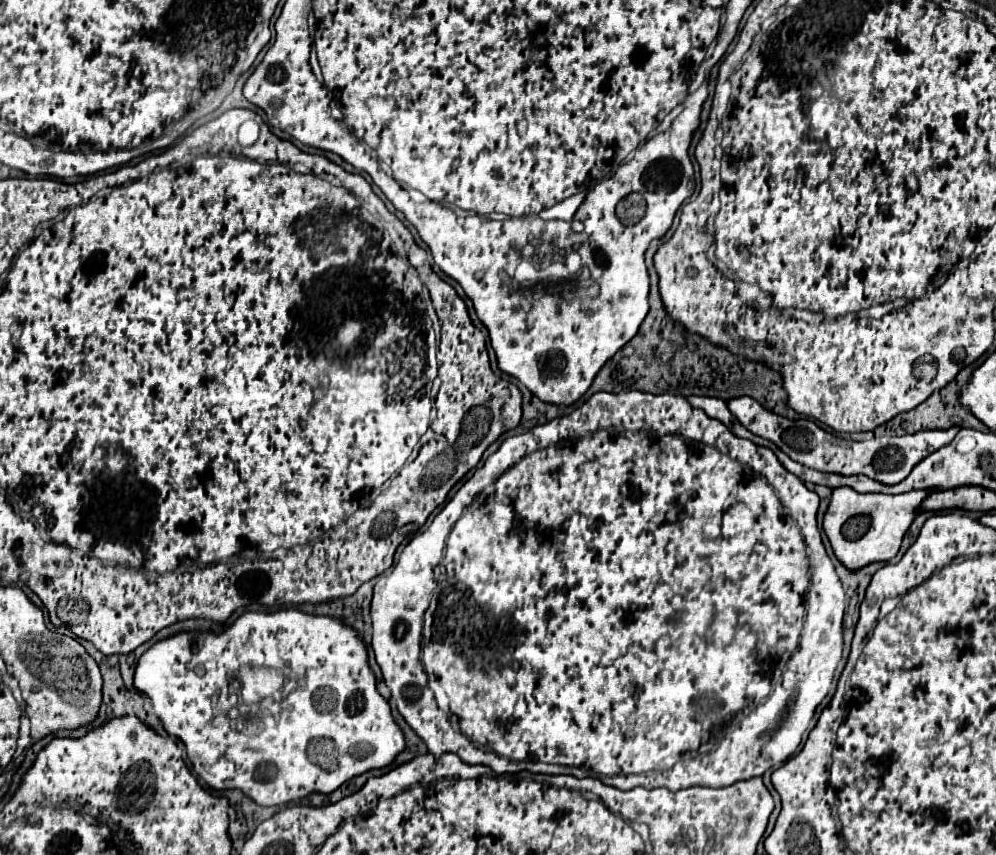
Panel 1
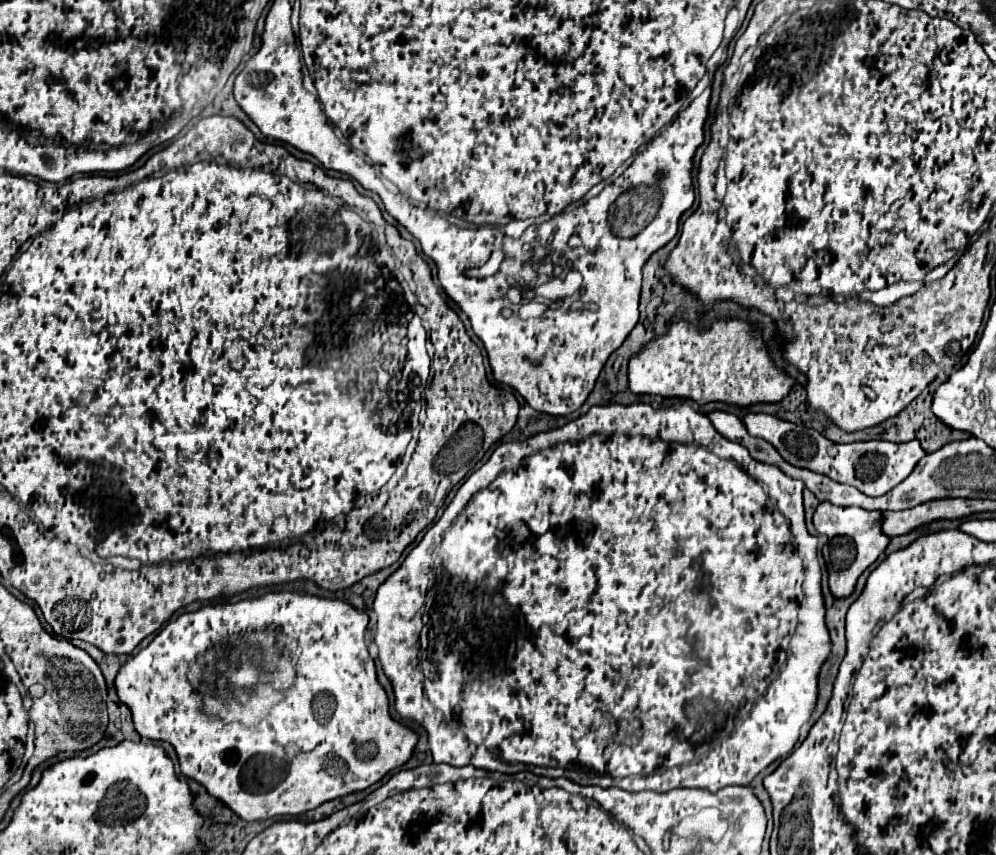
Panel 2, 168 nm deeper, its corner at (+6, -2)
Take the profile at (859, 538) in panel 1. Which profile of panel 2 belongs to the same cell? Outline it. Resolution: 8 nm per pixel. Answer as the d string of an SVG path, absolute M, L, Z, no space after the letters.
M820 502L814 512L814 528L826 538L822 546L822 556L828 566L828 584L834 596L844 598L854 590L858 576L878 560L886 550L890 538L882 532L882 512L864 508L842 508L830 502Z

